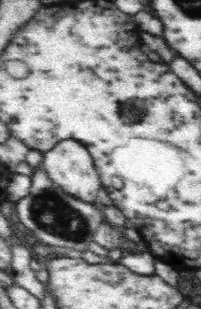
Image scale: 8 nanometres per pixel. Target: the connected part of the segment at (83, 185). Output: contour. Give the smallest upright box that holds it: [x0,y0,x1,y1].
[39,139,102,202]

